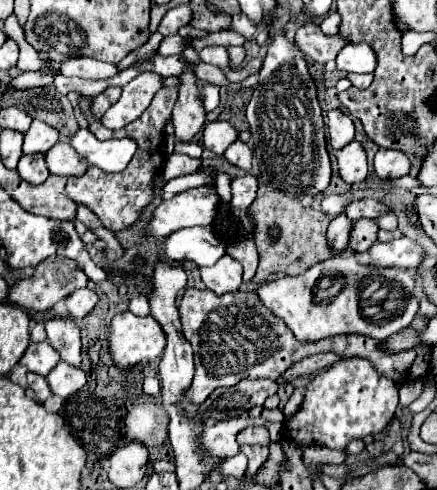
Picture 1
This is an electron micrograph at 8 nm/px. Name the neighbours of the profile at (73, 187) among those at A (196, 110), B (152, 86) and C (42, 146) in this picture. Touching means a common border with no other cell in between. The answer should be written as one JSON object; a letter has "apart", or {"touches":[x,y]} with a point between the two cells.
{"A":{"touches":[174,104]},"B":{"touches":[150,102]},"C":"apart"}

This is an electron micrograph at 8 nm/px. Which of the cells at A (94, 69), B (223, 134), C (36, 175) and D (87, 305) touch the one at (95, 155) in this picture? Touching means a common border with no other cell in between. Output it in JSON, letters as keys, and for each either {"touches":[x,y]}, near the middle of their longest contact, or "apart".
{"A":"apart","B":"apart","C":"apart","D":"apart"}

